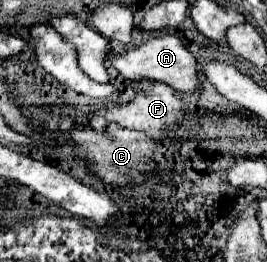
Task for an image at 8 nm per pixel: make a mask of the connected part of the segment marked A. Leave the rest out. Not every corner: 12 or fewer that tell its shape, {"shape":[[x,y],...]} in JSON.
{"shape":[[159,33],[111,51],[109,63],[137,87],[163,81],[199,91],[197,61],[179,37]]}

